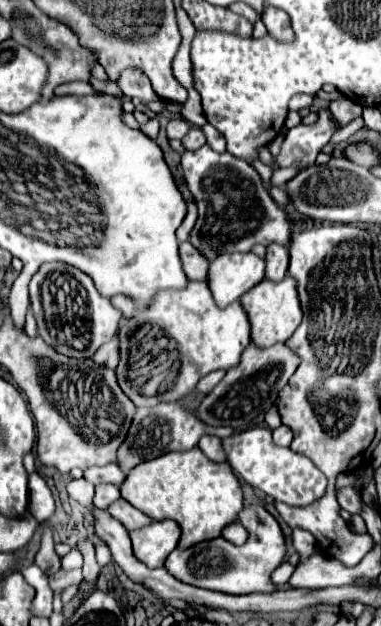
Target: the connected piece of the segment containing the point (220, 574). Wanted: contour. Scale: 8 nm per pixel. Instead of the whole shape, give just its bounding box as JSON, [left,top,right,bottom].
[165,505,285,595]

